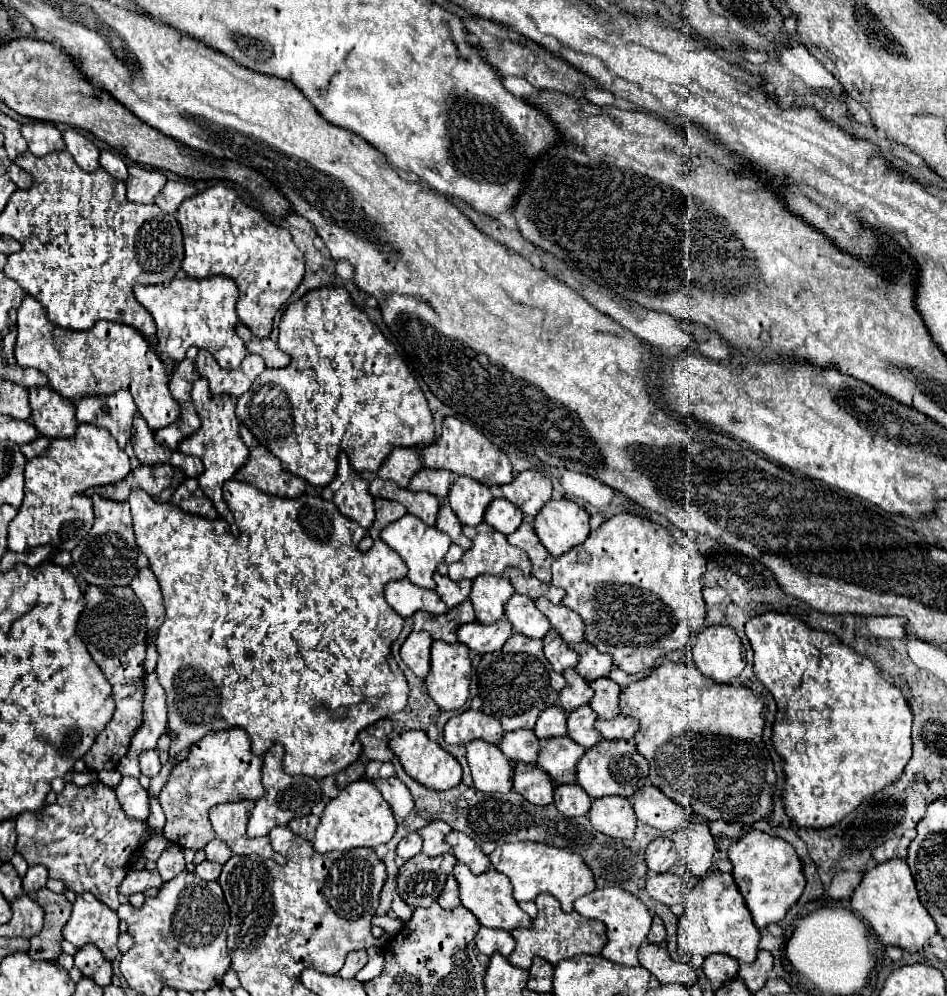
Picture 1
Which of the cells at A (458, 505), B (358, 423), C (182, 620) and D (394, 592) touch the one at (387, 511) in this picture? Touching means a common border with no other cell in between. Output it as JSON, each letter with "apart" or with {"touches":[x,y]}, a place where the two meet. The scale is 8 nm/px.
{"A":"apart","B":"apart","C":{"touches":[360,541]},"D":"apart"}

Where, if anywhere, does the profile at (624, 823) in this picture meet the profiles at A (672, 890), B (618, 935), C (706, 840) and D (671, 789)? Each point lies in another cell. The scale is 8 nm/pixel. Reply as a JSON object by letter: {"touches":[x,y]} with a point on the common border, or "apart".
{"A":"apart","B":"apart","C":"apart","D":"apart"}

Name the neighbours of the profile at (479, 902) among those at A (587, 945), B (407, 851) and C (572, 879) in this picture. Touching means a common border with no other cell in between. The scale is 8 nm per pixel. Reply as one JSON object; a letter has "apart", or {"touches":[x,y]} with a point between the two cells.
{"A":{"touches":[522,926]},"B":"apart","C":{"touches":[508,879]}}

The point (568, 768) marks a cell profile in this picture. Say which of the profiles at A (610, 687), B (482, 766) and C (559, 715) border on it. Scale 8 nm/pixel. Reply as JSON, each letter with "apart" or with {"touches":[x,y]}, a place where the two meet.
{"A":"apart","B":"apart","C":{"touches":[553,737]}}

